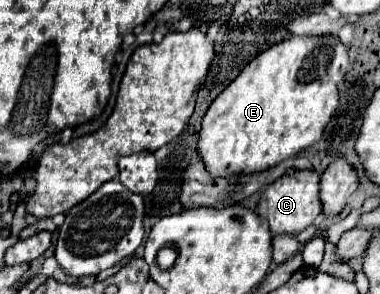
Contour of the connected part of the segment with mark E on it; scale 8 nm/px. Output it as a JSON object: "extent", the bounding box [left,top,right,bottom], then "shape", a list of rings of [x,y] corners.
{"extent":[197,35,353,177],"shape":[[[293,35],[259,53],[235,77],[235,81],[217,95],[203,117],[197,149],[205,161],[207,171],[215,177],[229,173],[263,171],[317,143],[323,137],[323,131],[331,121],[335,107],[339,105],[339,83],[345,79],[351,63],[353,61],[349,57],[349,47],[335,35]]]}

